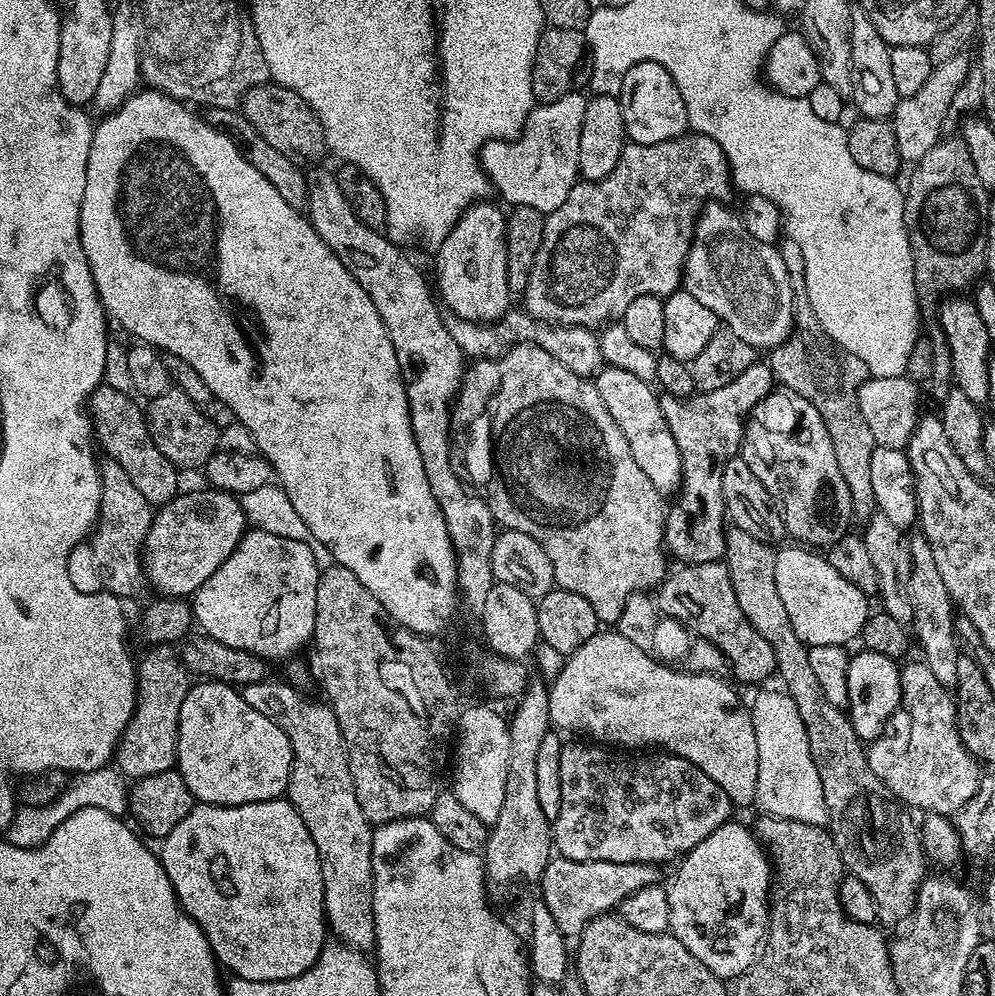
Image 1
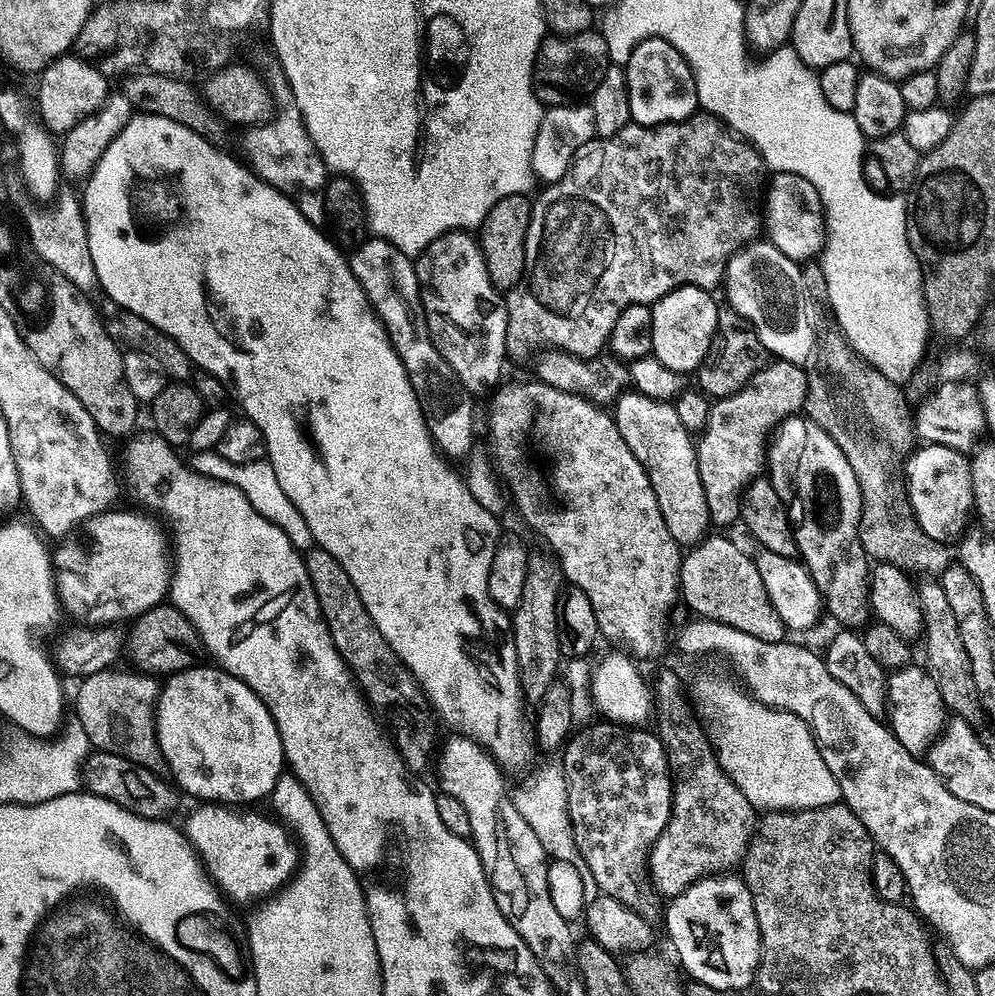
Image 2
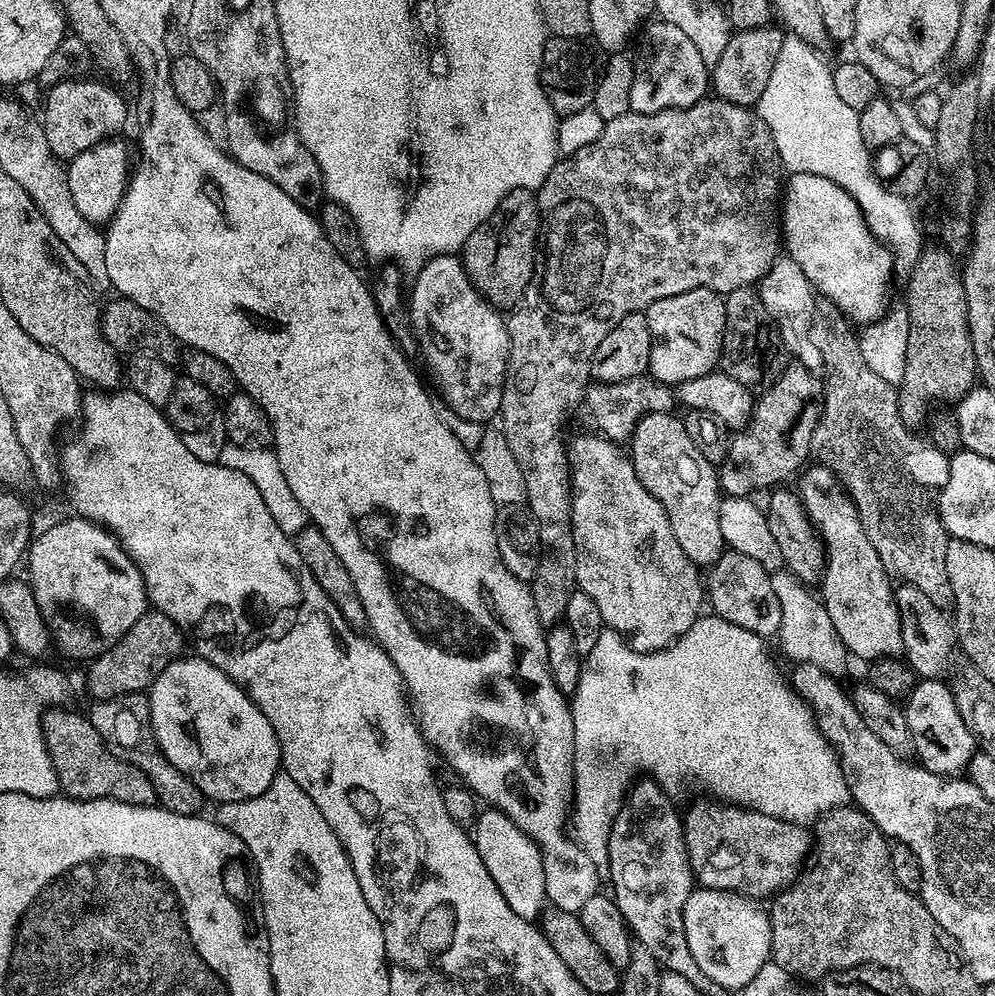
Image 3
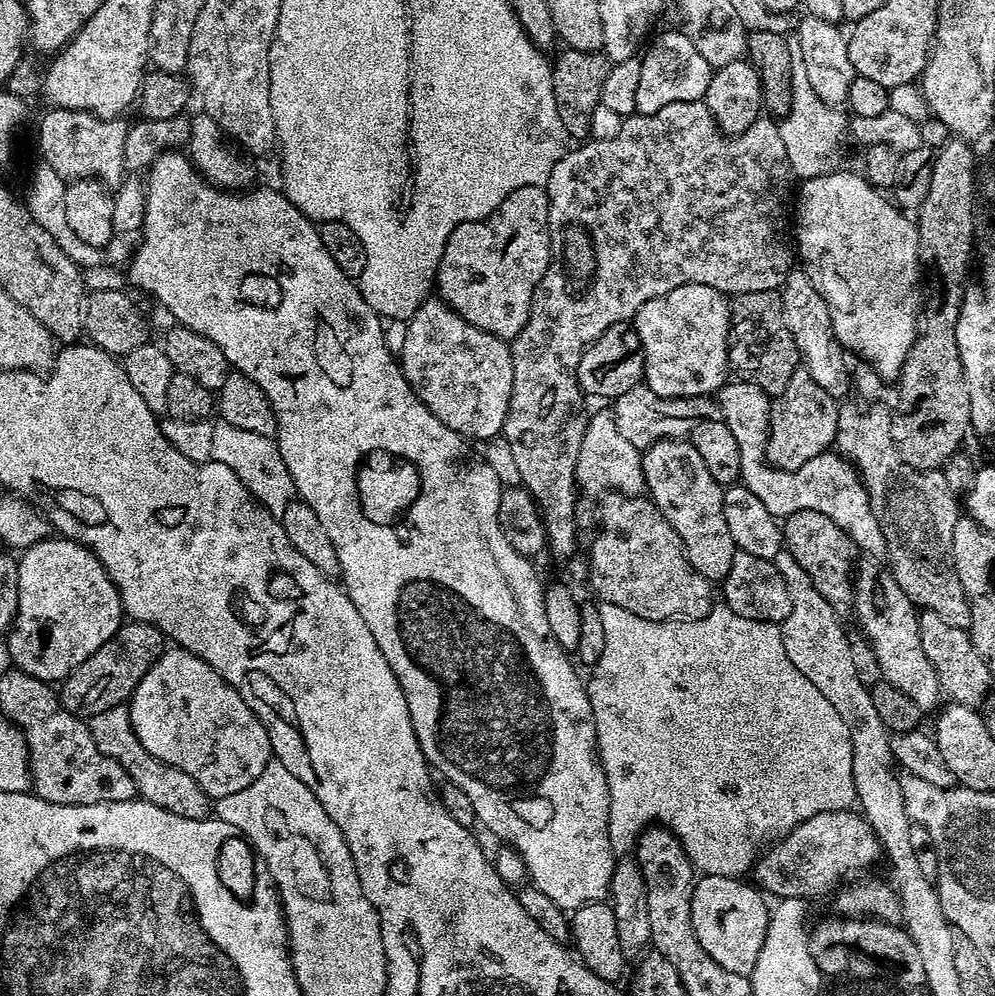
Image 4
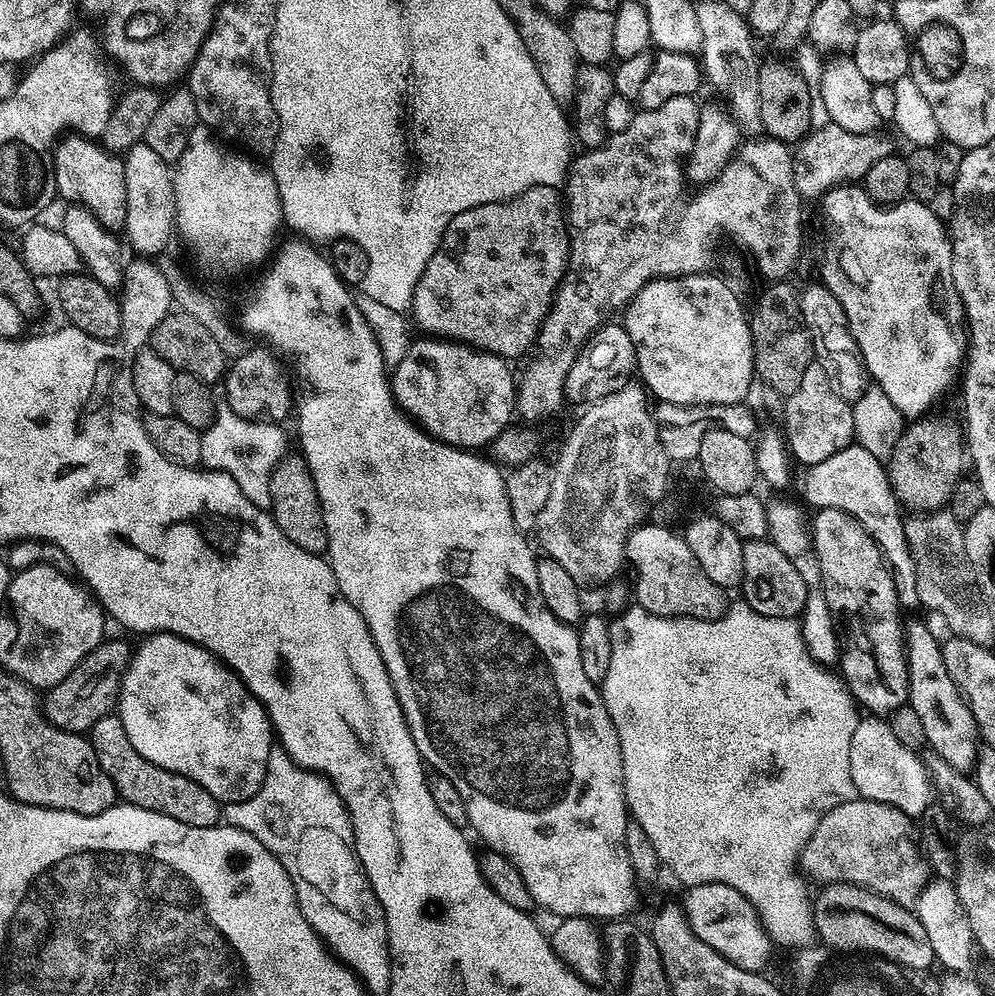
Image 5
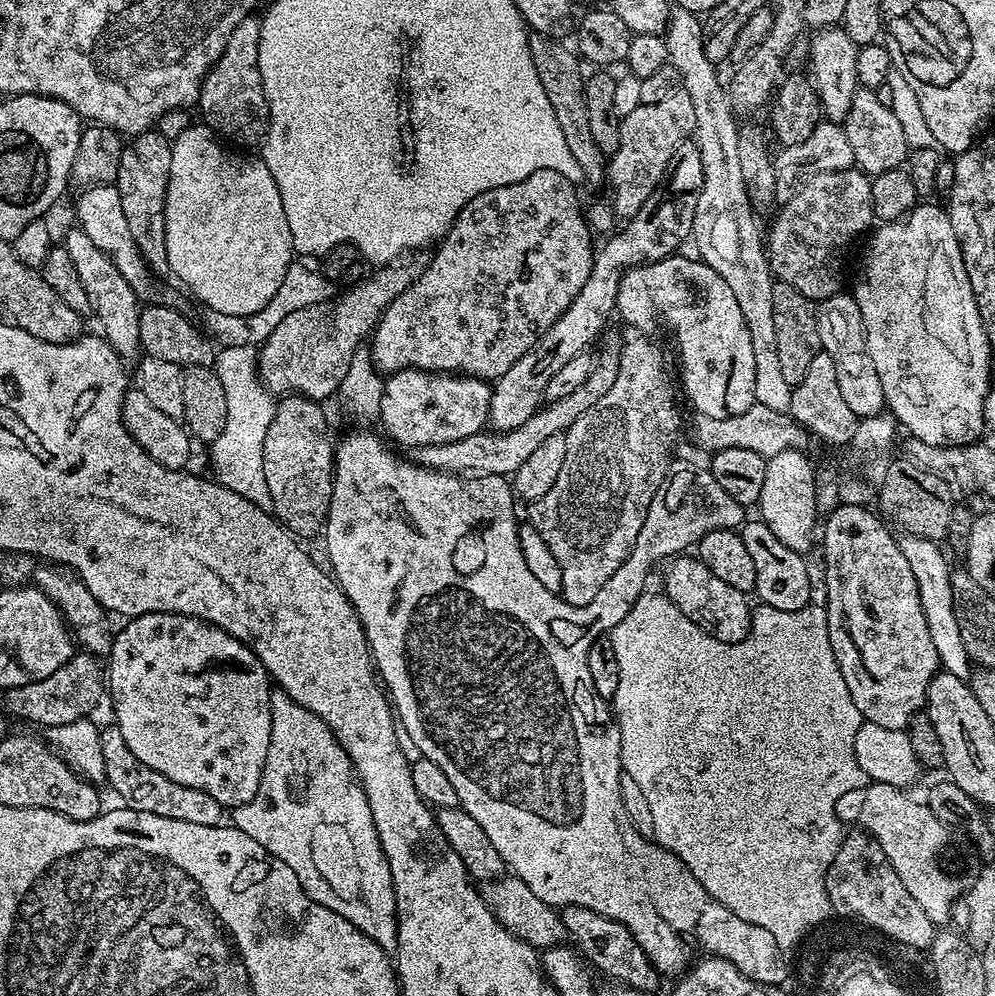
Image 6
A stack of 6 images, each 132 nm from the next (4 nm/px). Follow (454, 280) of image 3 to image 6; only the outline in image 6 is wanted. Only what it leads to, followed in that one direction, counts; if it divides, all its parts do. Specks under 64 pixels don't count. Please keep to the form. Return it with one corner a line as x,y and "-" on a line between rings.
407,368
391,373
384,381
379,423
384,423
389,441
397,440
411,450
448,444
485,431
493,385
477,376
442,372
419,372

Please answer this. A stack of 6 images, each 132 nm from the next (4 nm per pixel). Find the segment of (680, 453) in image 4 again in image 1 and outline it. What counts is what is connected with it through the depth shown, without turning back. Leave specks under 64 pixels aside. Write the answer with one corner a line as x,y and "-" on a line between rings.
611,366
601,368
594,376
594,383
598,394
602,394
602,402
606,402
606,410
610,410
610,418
618,422
618,430
622,430
626,442
630,442
630,454
634,454
634,462
642,466
646,478
650,478
662,494
679,493
684,482
682,458
664,417
661,397
656,397
657,389
649,381

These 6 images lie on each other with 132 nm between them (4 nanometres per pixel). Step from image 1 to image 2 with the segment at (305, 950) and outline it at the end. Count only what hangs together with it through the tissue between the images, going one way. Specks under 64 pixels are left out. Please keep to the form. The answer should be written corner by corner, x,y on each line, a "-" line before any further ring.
204,802
196,807
200,808
189,814
188,821
182,824
182,832
198,857
203,871
225,897
228,895
240,904
247,900
256,900
259,896
268,898
280,892
292,880
298,868
298,844
293,833
279,819
271,816
271,820
260,812
240,811
219,802

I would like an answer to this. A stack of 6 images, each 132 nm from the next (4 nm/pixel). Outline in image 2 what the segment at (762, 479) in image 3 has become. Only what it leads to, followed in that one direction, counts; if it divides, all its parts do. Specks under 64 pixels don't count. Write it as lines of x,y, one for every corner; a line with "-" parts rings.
773,359
765,364
762,371
745,388
739,388
734,394
721,396
709,407
708,415
712,424
705,422
698,439
695,441
698,474
702,478
702,490
706,490
708,519
717,529
728,530
732,523
740,520
740,501
744,489
751,480
761,475
766,468
766,441
770,433
789,416
797,415
803,409
808,393
808,373
801,365
785,360

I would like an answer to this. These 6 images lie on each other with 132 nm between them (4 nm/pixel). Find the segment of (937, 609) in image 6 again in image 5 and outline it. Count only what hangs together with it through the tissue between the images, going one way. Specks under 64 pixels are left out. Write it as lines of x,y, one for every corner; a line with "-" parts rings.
853,442
848,447
838,450
838,454
826,458
826,462
818,462
811,465
805,472
808,473
804,476
804,496
813,504
813,509
840,508
846,514
853,516
876,539
876,545
879,546
880,552
892,573
892,581
896,587
901,609
919,609
921,603
918,596
918,574
916,573
916,563
912,557
912,551
904,533
905,517
903,515
900,516
902,505
892,493
892,487
888,481
888,474
882,460

